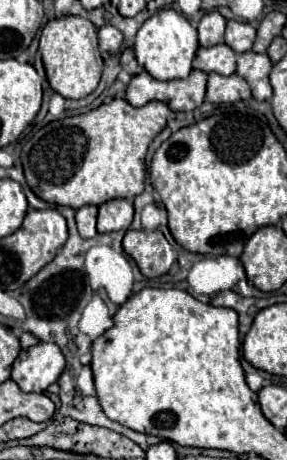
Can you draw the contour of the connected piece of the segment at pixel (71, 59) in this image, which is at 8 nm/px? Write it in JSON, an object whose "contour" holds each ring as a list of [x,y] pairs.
{"contour":[[[57,17],[49,21],[41,31],[39,53],[41,53],[49,85],[55,93],[65,99],[83,99],[87,97],[99,83],[104,60],[100,55],[97,27],[85,17]]]}

